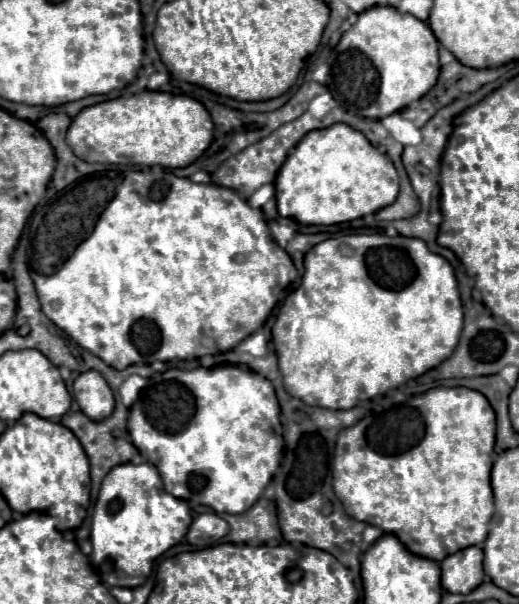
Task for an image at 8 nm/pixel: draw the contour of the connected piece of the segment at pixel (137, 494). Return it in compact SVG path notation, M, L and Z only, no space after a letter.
M118 464L104 476L94 506L90 562L106 586L142 586L152 572L154 560L184 538L190 522L188 502L164 490L162 478L152 464Z

